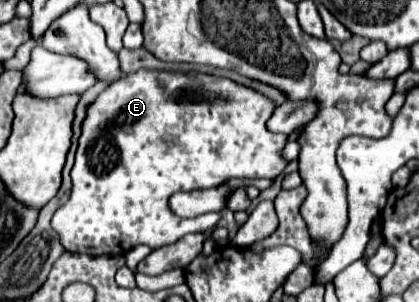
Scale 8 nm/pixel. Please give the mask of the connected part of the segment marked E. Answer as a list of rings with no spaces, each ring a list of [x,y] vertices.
[[[141,69],[109,85],[87,107],[75,165],[71,169],[71,197],[55,211],[51,219],[51,227],[57,231],[61,245],[73,253],[123,255],[127,247],[149,245],[151,249],[157,249],[175,243],[189,233],[205,233],[219,222],[219,213],[182,219],[169,211],[167,199],[177,191],[219,187],[231,177],[277,177],[287,165],[287,161],[281,157],[287,135],[269,133],[265,129],[265,121],[271,117],[271,113],[273,103],[263,95],[233,83],[231,79],[203,73]]]

